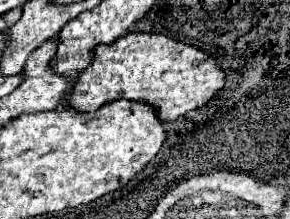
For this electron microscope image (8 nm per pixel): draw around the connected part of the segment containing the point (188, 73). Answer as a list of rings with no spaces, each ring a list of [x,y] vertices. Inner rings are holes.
[[[127,33],[111,45],[97,45],[93,53],[93,63],[79,75],[69,97],[77,111],[97,111],[107,101],[131,99],[153,105],[161,121],[175,121],[203,107],[225,85],[225,71],[215,57],[161,33]]]

